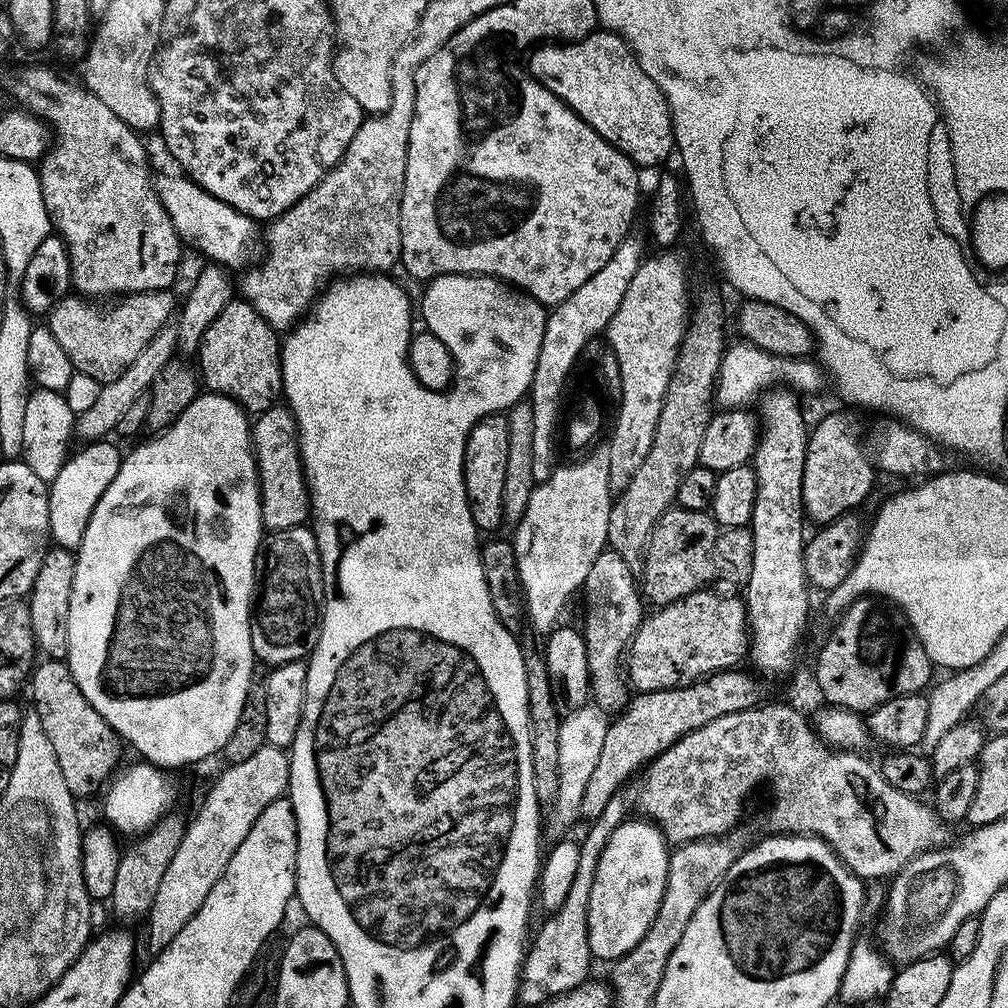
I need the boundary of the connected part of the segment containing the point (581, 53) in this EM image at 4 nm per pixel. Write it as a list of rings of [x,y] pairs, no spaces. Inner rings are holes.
[[[596,30],[575,42],[548,42],[535,53],[534,64],[544,87],[553,96],[563,100],[584,123],[590,125],[605,142],[612,144],[633,164],[641,169],[652,168],[662,163],[668,155],[673,155],[674,129],[664,89],[640,63],[639,55],[623,36],[611,30]]]

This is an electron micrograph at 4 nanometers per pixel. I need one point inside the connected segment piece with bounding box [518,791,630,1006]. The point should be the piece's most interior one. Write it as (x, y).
(558, 958)

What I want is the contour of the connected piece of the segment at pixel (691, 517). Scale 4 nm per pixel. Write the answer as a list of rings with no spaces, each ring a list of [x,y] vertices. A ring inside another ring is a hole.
[[[673,506],[658,518],[648,543],[648,553],[644,555],[642,592],[653,600],[653,605],[661,606],[681,599],[683,596],[703,589],[704,584],[713,582],[714,544],[718,535],[718,525],[707,511],[695,512]]]

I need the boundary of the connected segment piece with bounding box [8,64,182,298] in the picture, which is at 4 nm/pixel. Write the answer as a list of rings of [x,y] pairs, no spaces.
[[[28,64],[25,68],[16,68],[8,76],[8,88],[12,91],[12,96],[17,100],[21,109],[27,110],[43,122],[50,129],[50,147],[45,151],[38,164],[40,173],[40,185],[42,186],[42,198],[46,202],[48,217],[52,220],[53,229],[62,237],[64,246],[68,250],[68,257],[72,263],[72,288],[75,289],[81,297],[92,298],[88,296],[112,296],[115,292],[119,294],[135,294],[138,292],[150,292],[153,290],[168,290],[173,286],[176,280],[176,267],[180,264],[180,248],[182,241],[178,233],[175,232],[166,210],[163,208],[159,196],[153,188],[153,177],[148,177],[148,164],[140,157],[140,151],[144,144],[139,140],[137,133],[102,98],[98,98],[87,88],[79,79],[67,80],[60,72],[55,72],[52,68],[43,68],[40,64]]]

